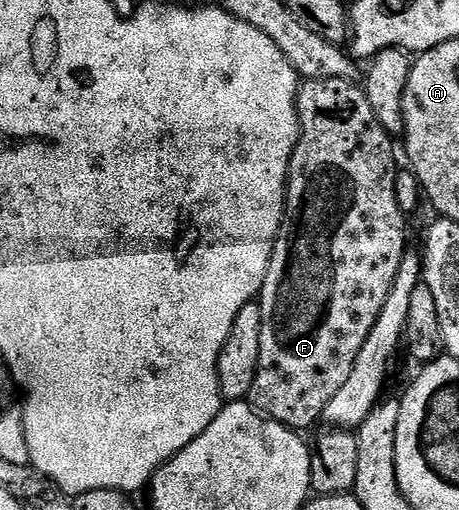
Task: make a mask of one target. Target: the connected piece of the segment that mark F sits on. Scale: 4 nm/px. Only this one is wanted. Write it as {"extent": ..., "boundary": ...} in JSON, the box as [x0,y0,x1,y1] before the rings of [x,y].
{"extent":[248,79,407,433],"boundary":[[[315,79],[302,82],[297,93],[297,116],[301,122],[301,136],[297,139],[293,150],[293,160],[289,162],[285,219],[281,222],[281,231],[277,234],[277,242],[273,245],[269,272],[259,296],[263,313],[263,329],[259,337],[259,370],[248,402],[266,419],[273,419],[277,423],[282,423],[284,427],[291,427],[301,433],[304,432],[304,427],[311,426],[316,419],[320,420],[324,416],[331,397],[339,393],[339,389],[347,382],[351,369],[355,369],[355,359],[359,357],[359,351],[363,349],[371,329],[375,329],[379,313],[383,313],[383,305],[387,302],[391,287],[395,285],[395,275],[399,273],[399,265],[407,250],[405,244],[407,217],[399,209],[399,201],[395,197],[399,164],[393,156],[394,140],[383,129],[383,125],[379,125],[379,117],[375,117],[375,113],[371,110],[371,101],[367,101],[364,90],[356,82],[347,79]]]}

